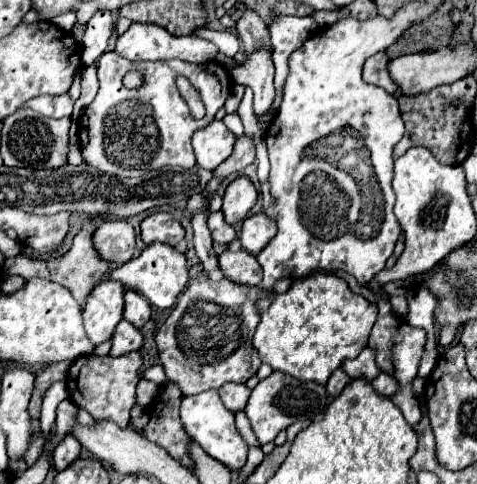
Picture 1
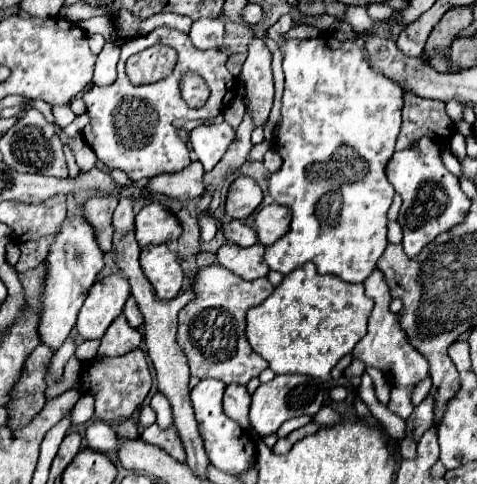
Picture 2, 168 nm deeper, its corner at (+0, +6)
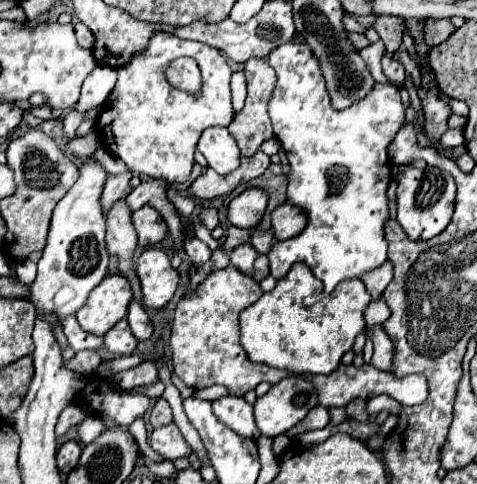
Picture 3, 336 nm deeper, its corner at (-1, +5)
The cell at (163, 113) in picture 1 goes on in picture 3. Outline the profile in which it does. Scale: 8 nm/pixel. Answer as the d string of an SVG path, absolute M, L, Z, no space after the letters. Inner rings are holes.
M155 32L147 50L137 54L137 58L131 58L127 66L119 68L119 80L111 92L111 102L105 104L105 112L111 120L111 132L105 134L107 148L137 174L149 174L167 182L187 182L201 132L209 126L229 126L235 116L229 78L231 68L225 56L213 46L181 40L167 32ZM181 56L197 58L201 64L203 90L199 96L177 90L167 82L165 72L169 64Z

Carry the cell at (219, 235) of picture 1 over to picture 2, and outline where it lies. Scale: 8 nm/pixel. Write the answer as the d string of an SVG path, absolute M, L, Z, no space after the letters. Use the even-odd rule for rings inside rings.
M230 221L230 223L222 223L222 229L224 229L224 235L230 243L236 243L240 247L252 247L258 243L258 233L248 227L246 223L242 221Z

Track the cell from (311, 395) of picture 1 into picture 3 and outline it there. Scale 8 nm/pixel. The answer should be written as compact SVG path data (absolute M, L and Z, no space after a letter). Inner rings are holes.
M287 376L255 402L255 422L263 436L275 438L307 416L317 406L315 386L301 376Z

